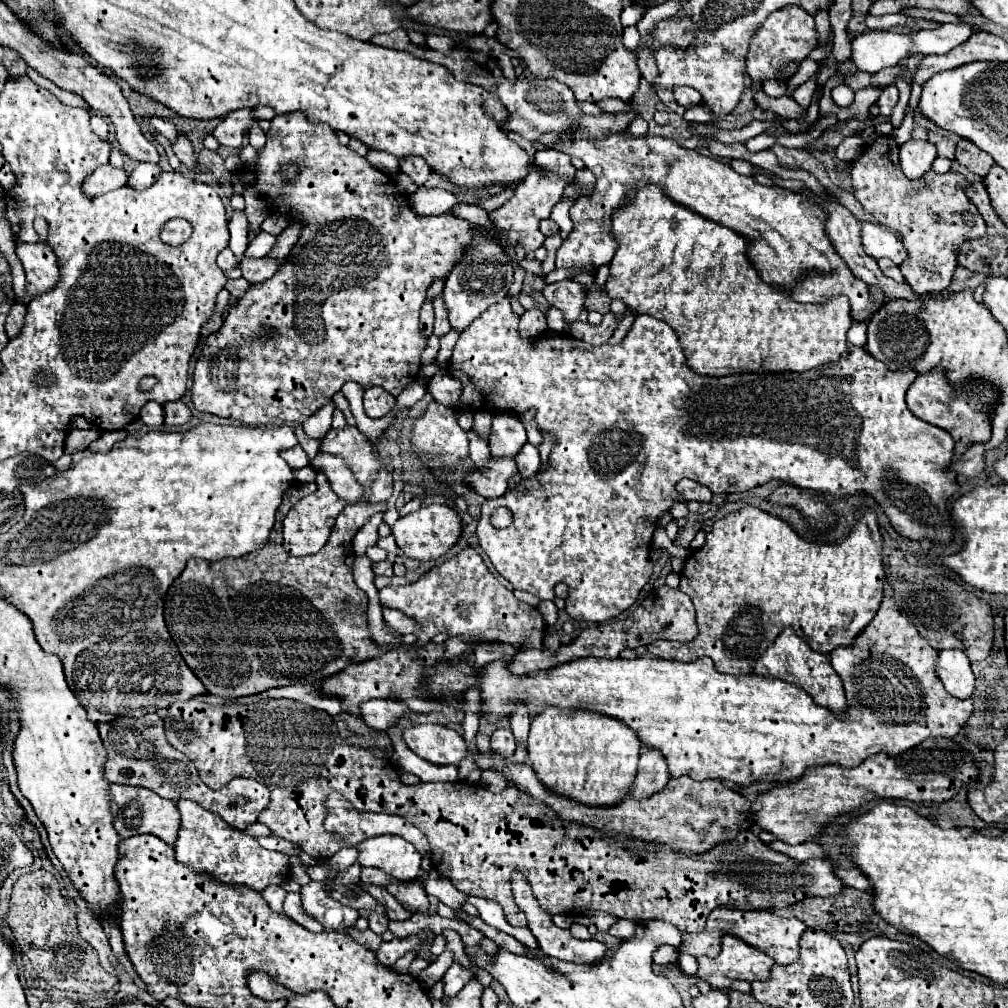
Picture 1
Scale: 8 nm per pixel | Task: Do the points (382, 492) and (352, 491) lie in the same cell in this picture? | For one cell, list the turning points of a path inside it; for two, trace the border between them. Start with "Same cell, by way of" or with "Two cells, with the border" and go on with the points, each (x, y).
Two cells, with the border (319, 451), (339, 456), (345, 460), (346, 466), (354, 475), (354, 480), (363, 488), (363, 498), (359, 502)

